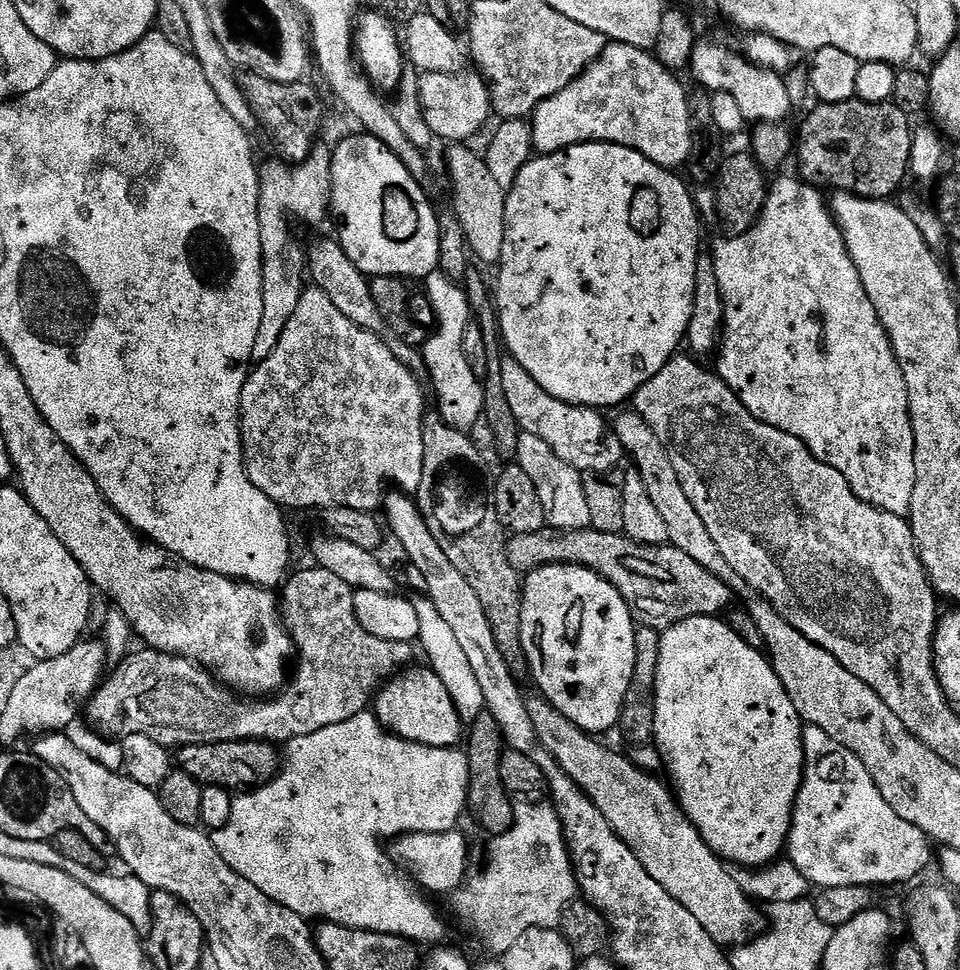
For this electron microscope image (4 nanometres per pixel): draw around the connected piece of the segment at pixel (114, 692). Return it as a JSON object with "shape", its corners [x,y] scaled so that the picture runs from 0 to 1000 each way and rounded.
{"shape":[[[322,584],[318,590],[306,590],[299,595],[294,606],[294,634],[310,679],[302,700],[293,712],[278,720],[255,720],[230,705],[211,685],[205,685],[193,676],[161,670],[139,671],[122,684],[126,685],[118,691],[117,698],[115,693],[96,714],[90,727],[91,745],[114,761],[152,757],[160,761],[160,765],[179,773],[194,767],[249,763],[299,765],[311,759],[327,757],[327,753],[338,753],[340,748],[350,748],[352,744],[360,744],[360,740],[369,740],[374,734],[380,733],[389,725],[397,706],[430,684],[430,665],[390,658],[385,649],[377,649],[377,641],[373,641],[369,633],[369,607],[360,604],[356,596],[344,592],[344,588]]]}

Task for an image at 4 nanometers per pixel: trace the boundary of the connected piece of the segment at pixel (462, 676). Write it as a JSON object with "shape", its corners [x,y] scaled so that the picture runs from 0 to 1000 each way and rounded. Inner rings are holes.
{"shape":[[[434,613],[429,619],[429,624],[431,629],[435,629],[435,664],[442,667],[442,672],[446,675],[445,688],[449,689],[452,695],[456,695],[456,699],[460,699],[460,707],[465,707],[465,715],[469,715],[481,740],[501,738],[506,733],[502,707],[498,704],[498,695],[494,695],[490,681],[485,679],[485,670],[481,670],[473,649],[469,649],[469,641],[465,641],[465,637],[456,633],[456,625],[452,625],[452,621],[447,619],[445,613]]]}

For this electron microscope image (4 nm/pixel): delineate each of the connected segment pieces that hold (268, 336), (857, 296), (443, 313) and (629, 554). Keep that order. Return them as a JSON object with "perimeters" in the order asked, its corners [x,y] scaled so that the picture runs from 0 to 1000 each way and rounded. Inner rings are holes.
{"perimeters":[[[[336,146],[325,149],[324,157],[314,169],[297,167],[295,164],[279,165],[270,170],[271,195],[269,196],[269,233],[273,237],[273,334],[270,336],[269,346],[265,353],[264,372],[275,371],[284,363],[293,347],[294,340],[298,340],[298,332],[310,316],[310,307],[318,299],[319,289],[319,260],[310,248],[304,244],[303,227],[309,223],[321,231],[333,231],[344,219],[344,203],[346,200],[346,159],[347,154],[341,153]]],[[[813,181],[809,186],[803,187],[798,212],[794,216],[792,226],[780,239],[754,246],[755,248],[750,247],[746,252],[746,257],[741,257],[744,278],[748,282],[748,295],[754,308],[754,340],[752,354],[748,359],[748,368],[750,367],[748,387],[766,402],[773,419],[777,419],[777,423],[781,423],[785,431],[819,447],[827,447],[827,452],[834,454],[857,478],[869,480],[869,485],[873,485],[873,489],[877,489],[877,493],[885,497],[885,505],[890,505],[895,515],[932,532],[945,533],[952,513],[954,486],[952,485],[952,443],[950,431],[946,426],[944,390],[938,380],[933,363],[929,360],[929,353],[925,348],[921,333],[915,328],[904,306],[904,300],[900,298],[898,287],[883,261],[883,254],[875,239],[875,234],[871,232],[871,226],[867,224],[859,203],[858,206],[854,203],[855,195],[839,190],[836,185],[826,181]]],[[[455,278],[444,287],[446,309],[454,321],[454,343],[440,358],[444,388],[450,391],[450,400],[454,403],[454,412],[458,415],[457,432],[471,441],[492,443],[501,436],[504,428],[504,397],[501,389],[490,381],[485,365],[481,363],[481,344],[490,329],[486,303],[474,289]]],[[[569,542],[565,546],[534,552],[527,564],[531,584],[544,592],[573,581],[601,581],[614,586],[648,612],[659,640],[672,647],[691,649],[715,637],[749,636],[764,626],[765,611],[758,602],[740,592],[735,584],[727,584],[719,571],[710,571],[710,567],[697,560],[667,561],[646,548],[628,548],[618,543],[585,546]]]]}

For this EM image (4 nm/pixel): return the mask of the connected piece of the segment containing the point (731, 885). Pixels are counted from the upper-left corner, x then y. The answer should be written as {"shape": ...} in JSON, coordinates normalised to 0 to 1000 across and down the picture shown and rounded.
{"shape":[[[566,720],[550,722],[552,744],[556,744],[558,761],[566,767],[586,794],[614,821],[635,847],[640,860],[669,889],[673,901],[694,918],[723,946],[744,971],[751,975],[770,975],[793,964],[798,957],[798,944],[789,929],[777,923],[760,898],[759,892],[746,881],[727,860],[708,832],[701,813],[682,804],[678,795],[658,787],[653,778],[645,779],[624,767],[620,758],[607,755],[581,731]]]}

